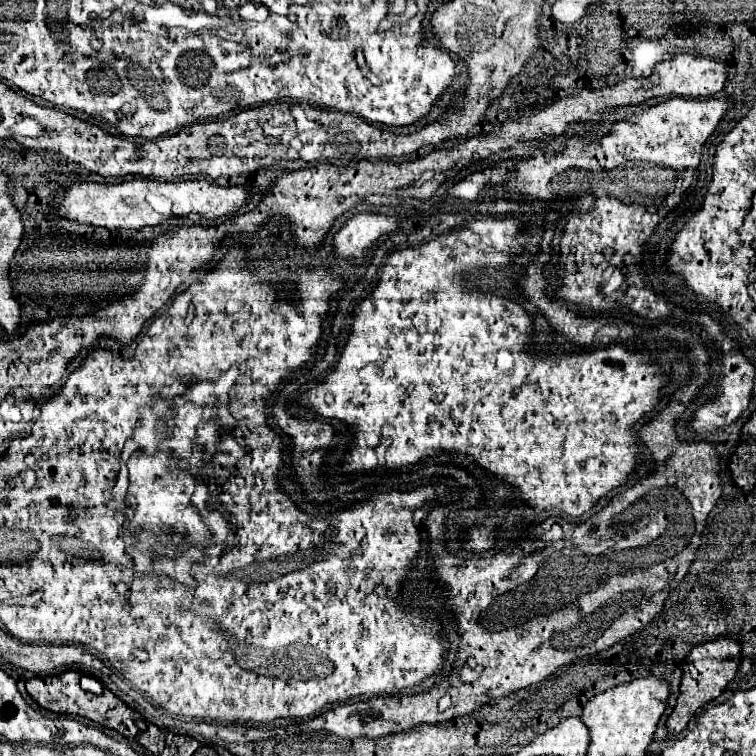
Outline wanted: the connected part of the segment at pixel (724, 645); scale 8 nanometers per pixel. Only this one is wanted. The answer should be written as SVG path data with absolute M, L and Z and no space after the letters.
M717 638L713 642L703 642L693 648L693 652L685 658L681 666L683 676L681 676L681 692L679 692L677 704L665 722L665 728L669 734L683 732L689 720L693 718L693 714L707 702L715 700L725 690L725 686L733 680L737 672L739 660L741 660L741 648L739 648L739 642L733 638Z

